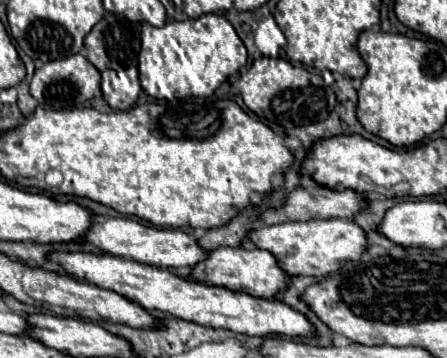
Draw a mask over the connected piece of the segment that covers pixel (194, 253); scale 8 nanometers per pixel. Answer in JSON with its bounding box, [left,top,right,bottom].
[84,218,208,268]

